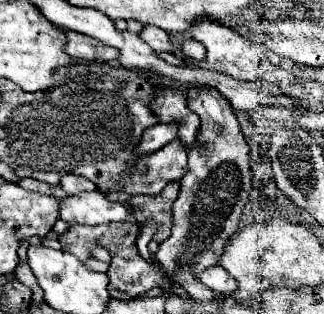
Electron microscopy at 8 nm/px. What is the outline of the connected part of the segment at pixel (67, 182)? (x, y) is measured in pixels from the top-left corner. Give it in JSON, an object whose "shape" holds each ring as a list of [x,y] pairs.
{"shape":[[[67,175],[61,179],[61,187],[67,195],[75,195],[75,193],[81,193],[81,191],[95,191],[97,185],[87,181],[85,177],[75,177],[75,175]]]}

